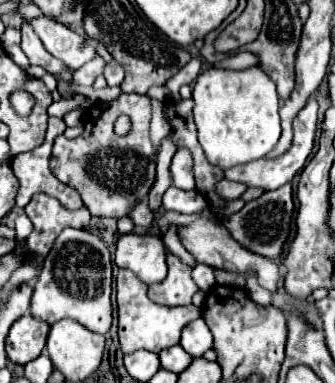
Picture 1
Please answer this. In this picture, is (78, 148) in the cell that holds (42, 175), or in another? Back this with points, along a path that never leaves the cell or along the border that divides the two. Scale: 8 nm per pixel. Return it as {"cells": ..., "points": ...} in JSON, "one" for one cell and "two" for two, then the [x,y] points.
{"cells":"two","points":[[51,158],[49,163],[51,168]]}

